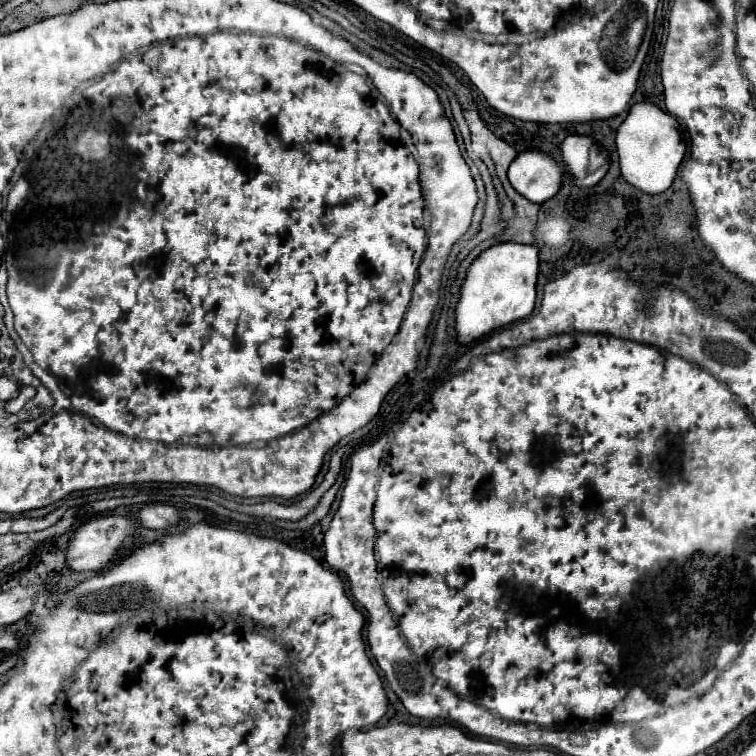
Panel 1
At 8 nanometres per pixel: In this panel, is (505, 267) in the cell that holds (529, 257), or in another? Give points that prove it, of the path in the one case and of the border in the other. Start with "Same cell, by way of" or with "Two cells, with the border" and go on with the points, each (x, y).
Same cell, by way of (519, 266)

